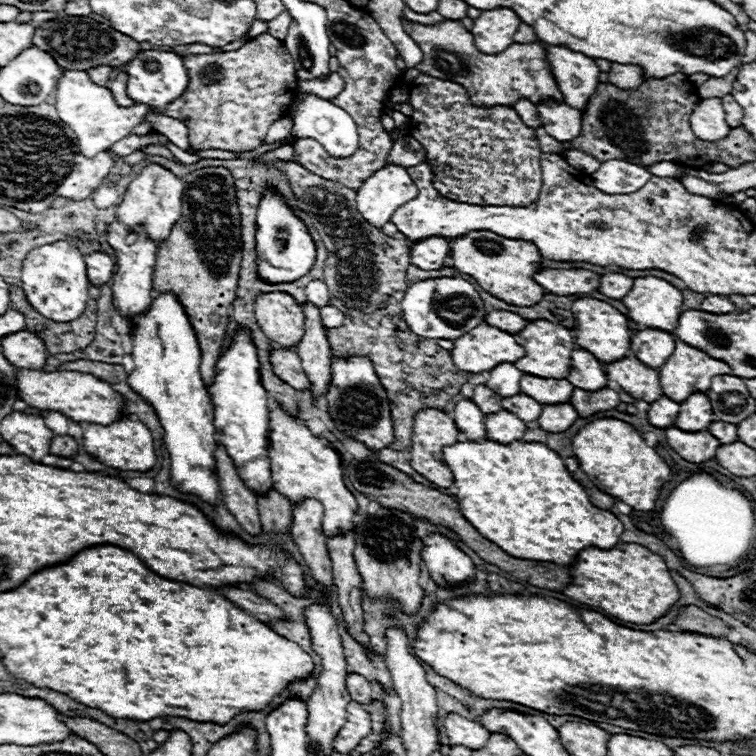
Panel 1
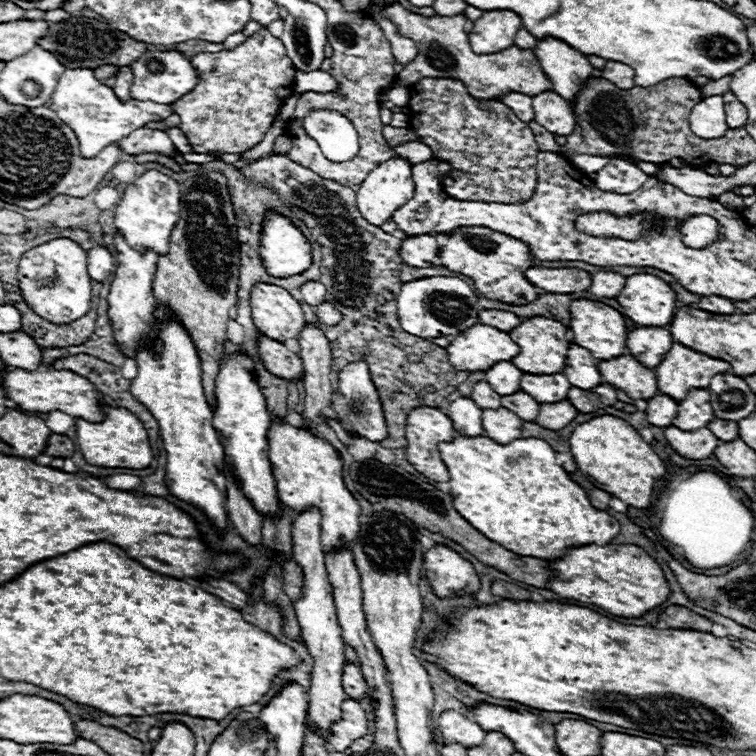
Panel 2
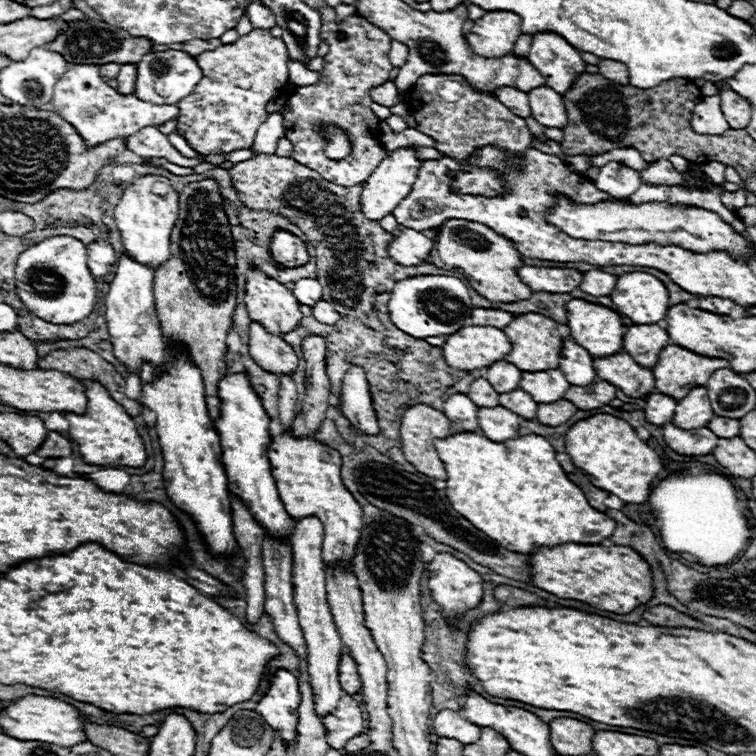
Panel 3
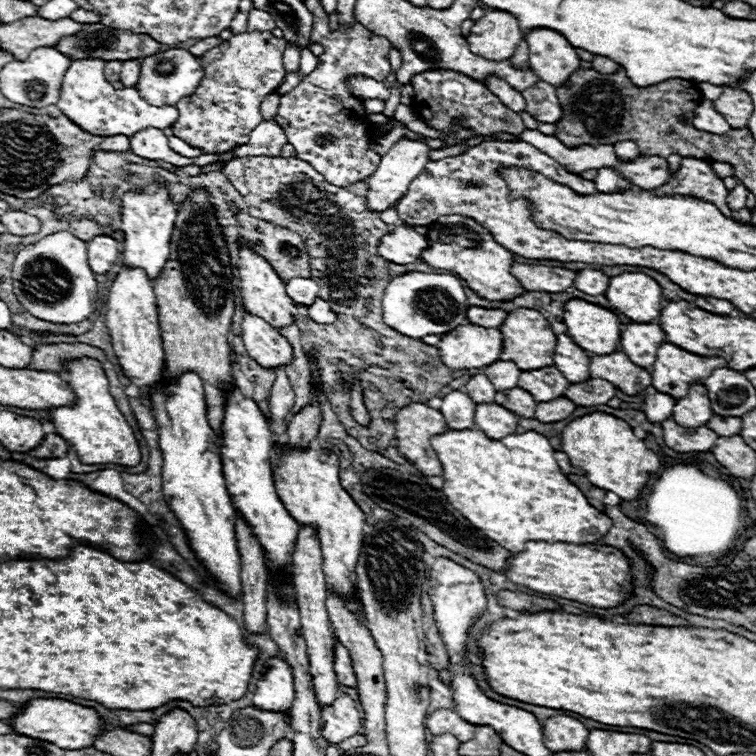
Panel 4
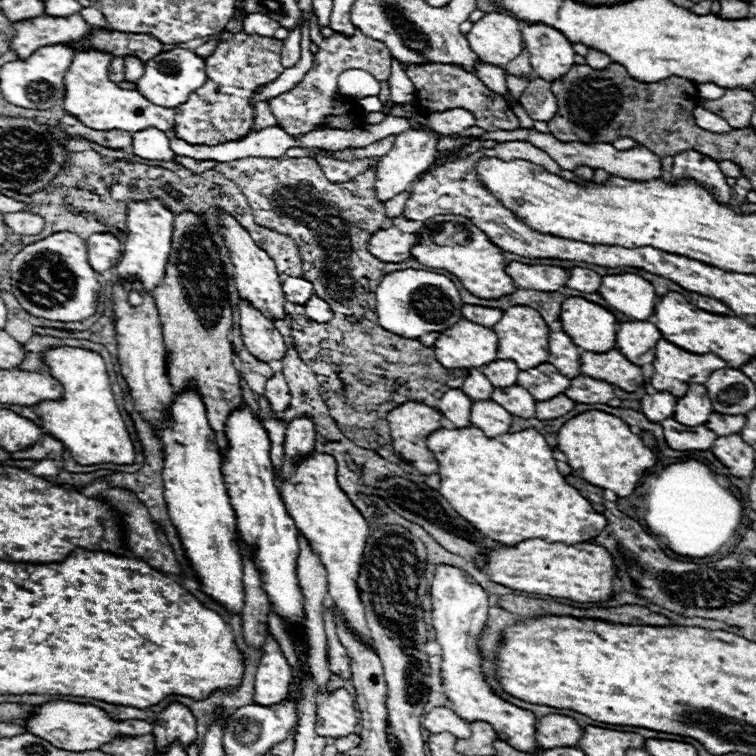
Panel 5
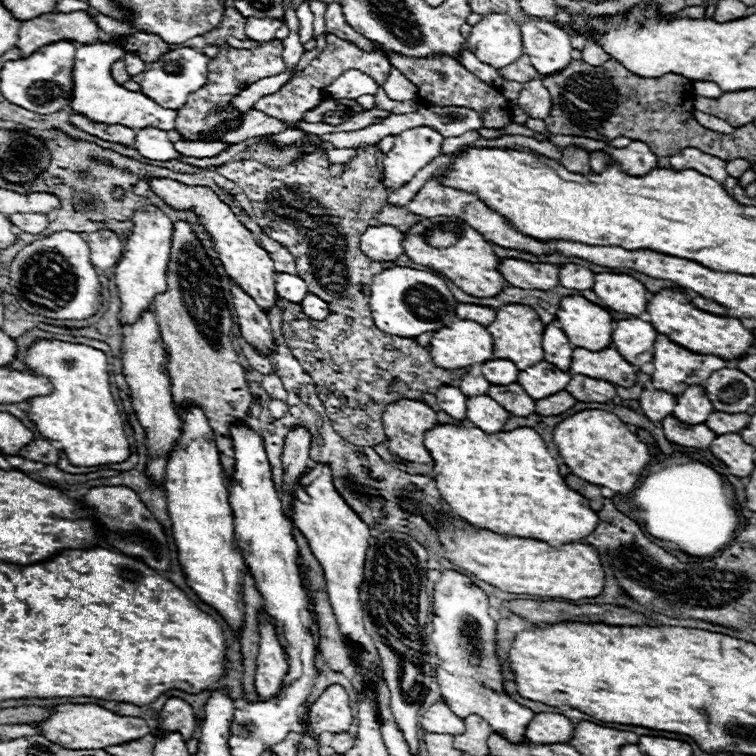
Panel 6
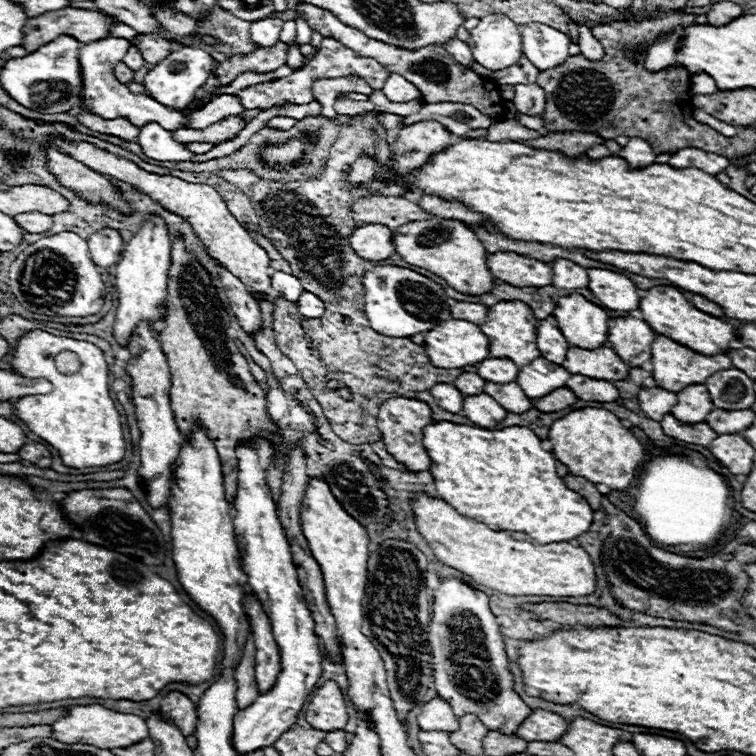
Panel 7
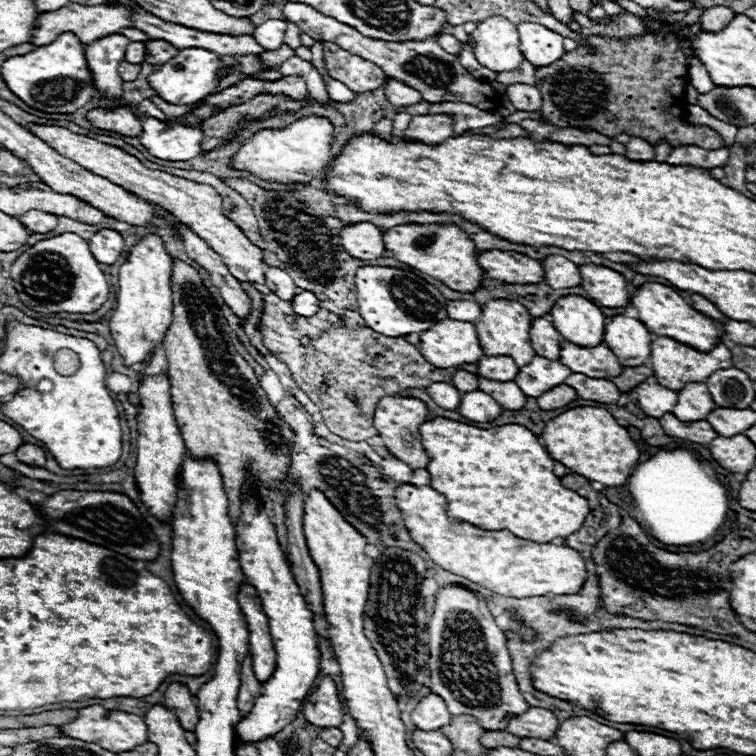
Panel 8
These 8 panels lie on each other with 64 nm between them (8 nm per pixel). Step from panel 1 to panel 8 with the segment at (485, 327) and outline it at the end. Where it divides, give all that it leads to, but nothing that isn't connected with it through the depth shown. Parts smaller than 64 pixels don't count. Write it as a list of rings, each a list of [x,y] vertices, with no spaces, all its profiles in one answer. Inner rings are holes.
[[[450,318],[442,320],[442,324],[434,324],[430,332],[422,332],[418,348],[436,368],[474,364],[484,356],[476,326]]]

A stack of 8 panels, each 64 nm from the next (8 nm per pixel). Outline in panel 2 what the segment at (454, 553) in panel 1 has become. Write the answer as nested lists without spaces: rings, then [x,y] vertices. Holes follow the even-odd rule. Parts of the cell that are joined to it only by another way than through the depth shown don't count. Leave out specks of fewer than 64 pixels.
[[[434,544],[428,552],[424,552],[424,570],[428,572],[432,590],[442,598],[474,594],[480,588],[480,578],[472,564],[444,544]]]

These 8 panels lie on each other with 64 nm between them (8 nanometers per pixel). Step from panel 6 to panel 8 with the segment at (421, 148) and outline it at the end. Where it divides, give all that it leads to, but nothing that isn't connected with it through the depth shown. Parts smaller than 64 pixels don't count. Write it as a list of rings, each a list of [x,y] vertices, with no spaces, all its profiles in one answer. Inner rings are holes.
[[[414,116],[410,126],[402,132],[404,140],[418,140],[424,144],[442,144],[454,136],[452,118],[448,116]]]

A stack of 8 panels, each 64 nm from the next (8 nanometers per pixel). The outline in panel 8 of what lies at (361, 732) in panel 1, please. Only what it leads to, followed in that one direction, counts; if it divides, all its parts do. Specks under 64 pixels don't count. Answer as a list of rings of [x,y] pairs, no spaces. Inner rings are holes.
[[[322,678],[318,688],[304,702],[304,720],[316,728],[338,728],[344,718],[344,708],[338,698],[338,688],[332,678]]]

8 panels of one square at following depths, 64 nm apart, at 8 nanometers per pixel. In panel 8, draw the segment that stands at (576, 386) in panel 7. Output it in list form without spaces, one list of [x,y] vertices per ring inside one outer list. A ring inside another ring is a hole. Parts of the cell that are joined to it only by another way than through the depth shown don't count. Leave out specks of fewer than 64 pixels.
[[[570,374],[566,378],[566,384],[572,386],[576,394],[584,400],[614,404],[620,398],[620,390],[610,380],[604,380],[604,378],[588,378],[582,374]]]

